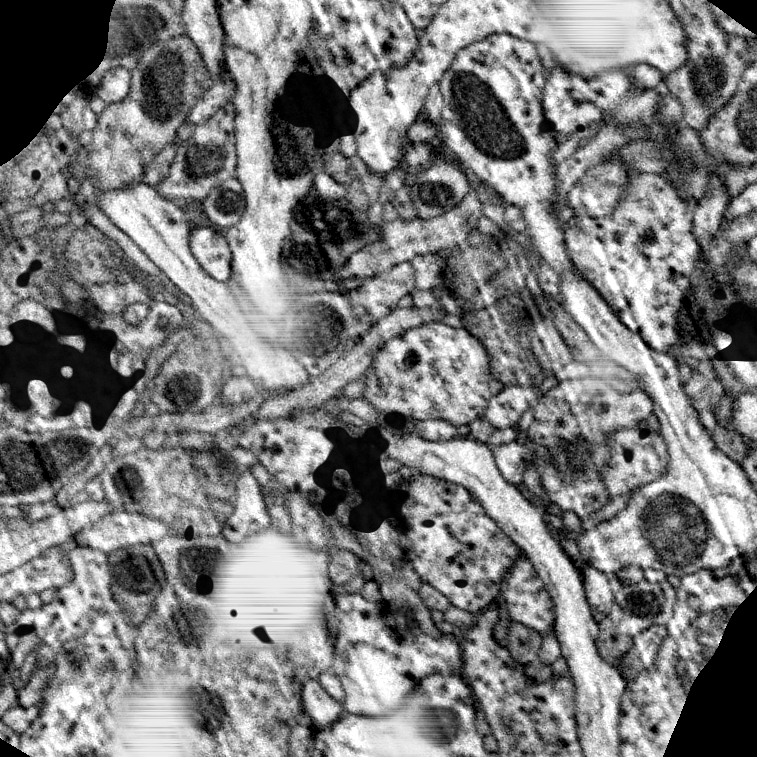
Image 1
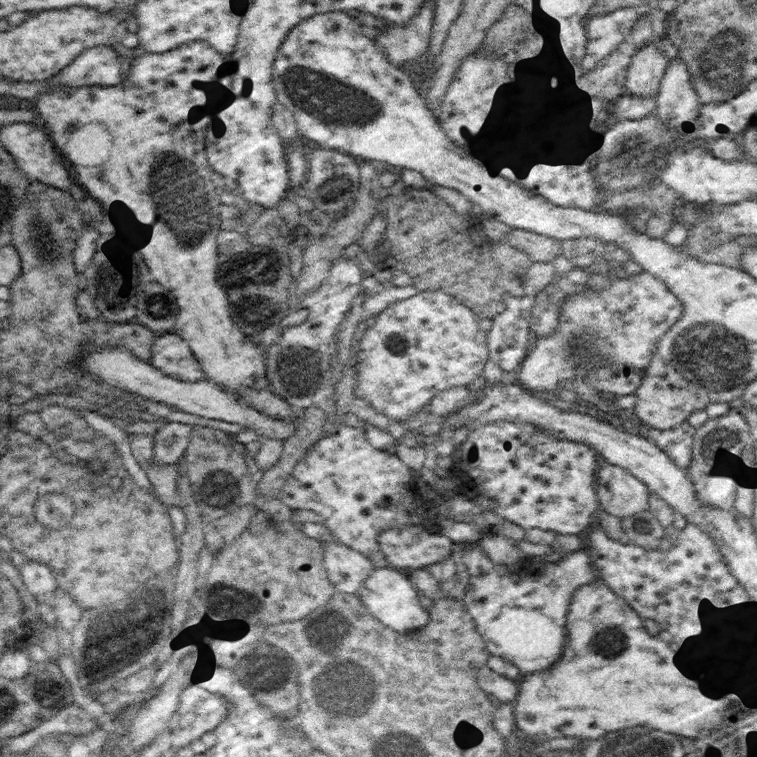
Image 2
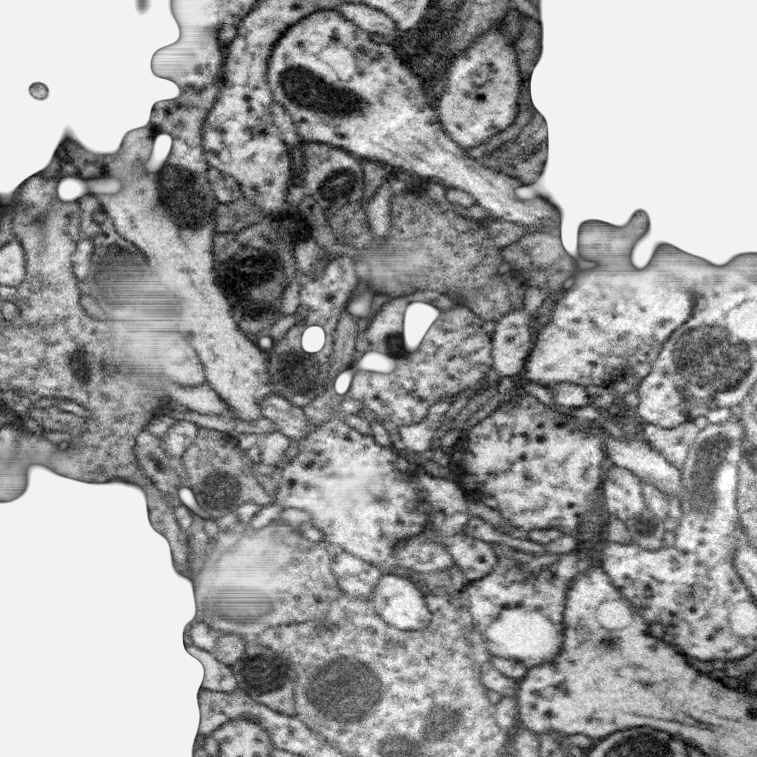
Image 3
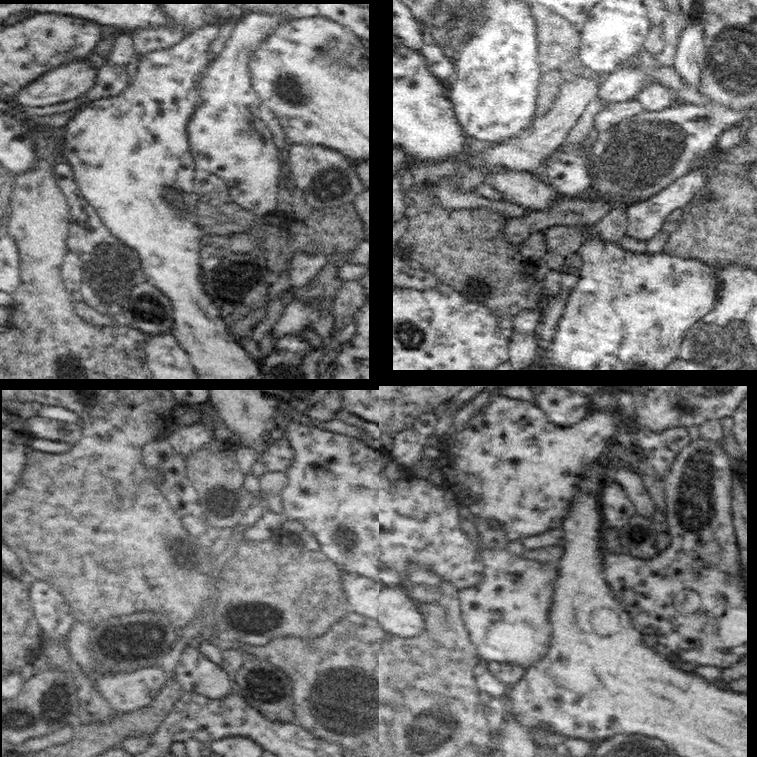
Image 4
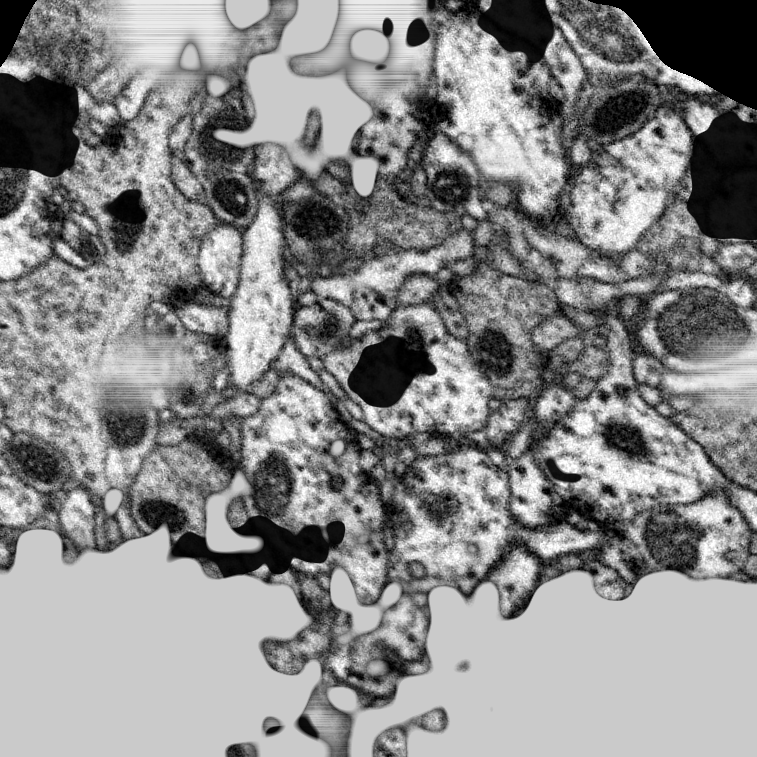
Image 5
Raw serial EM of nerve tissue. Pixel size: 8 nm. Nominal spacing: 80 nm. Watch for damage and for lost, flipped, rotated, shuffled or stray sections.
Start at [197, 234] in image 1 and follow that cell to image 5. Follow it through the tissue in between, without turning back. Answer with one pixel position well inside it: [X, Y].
[220, 252]

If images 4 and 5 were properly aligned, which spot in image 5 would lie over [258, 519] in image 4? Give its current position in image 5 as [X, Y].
[207, 424]

